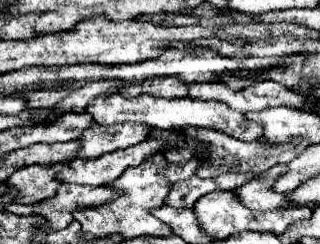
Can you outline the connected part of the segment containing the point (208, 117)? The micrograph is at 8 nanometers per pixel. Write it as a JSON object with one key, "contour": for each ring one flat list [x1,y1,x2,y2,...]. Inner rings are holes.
{"contour":[[113,94,107,98,95,98,85,112,93,118,99,126,113,126,113,124,125,124,125,122,137,122,137,124,151,124,153,128,213,128,217,132,225,132,227,136,233,136,237,140,257,140,261,136,261,128,257,128,257,122,251,122,245,118,245,114,231,110,229,106,221,102,203,102,203,100,189,100,189,98,157,98,149,94,141,94,135,98,125,98,121,94]]}

